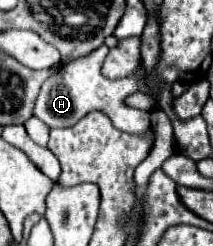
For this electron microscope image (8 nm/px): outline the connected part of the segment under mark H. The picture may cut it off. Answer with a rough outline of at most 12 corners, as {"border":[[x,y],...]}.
{"border":[[108,47],[60,67],[34,113],[74,127],[102,109],[124,132],[144,133],[150,113],[126,105],[138,77],[102,75]]}

